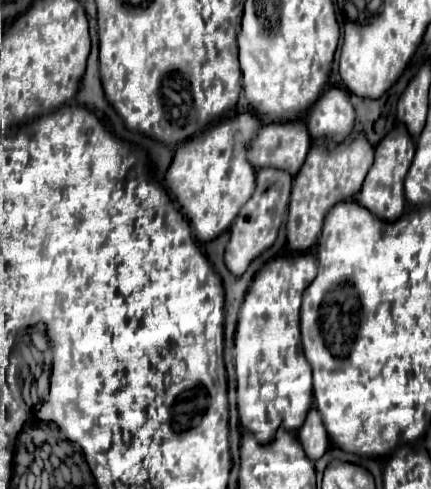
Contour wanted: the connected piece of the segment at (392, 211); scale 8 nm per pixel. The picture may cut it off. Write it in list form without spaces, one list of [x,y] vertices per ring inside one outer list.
[[[399,124],[385,140],[381,140],[375,146],[375,162],[365,178],[365,186],[361,188],[357,202],[369,208],[373,214],[377,214],[383,220],[397,220],[405,212],[405,192],[403,192],[403,182],[407,176],[407,170],[411,166],[415,154],[415,140],[409,136],[405,124]]]

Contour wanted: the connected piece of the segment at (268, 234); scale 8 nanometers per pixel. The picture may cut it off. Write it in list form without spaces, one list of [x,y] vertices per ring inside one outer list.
[[[259,168],[257,170],[257,188],[255,194],[251,196],[251,200],[245,204],[245,208],[241,208],[237,220],[231,226],[231,240],[227,244],[225,250],[225,264],[227,268],[241,276],[249,262],[253,258],[257,258],[263,250],[267,250],[279,232],[279,226],[283,222],[287,204],[289,204],[289,194],[291,194],[291,174],[277,170],[277,168]]]

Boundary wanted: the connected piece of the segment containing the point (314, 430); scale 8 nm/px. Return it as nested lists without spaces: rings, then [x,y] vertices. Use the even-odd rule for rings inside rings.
[[[311,408],[307,412],[305,424],[297,430],[297,438],[311,460],[317,460],[325,454],[329,446],[329,436],[325,432],[325,426],[321,424],[321,414],[317,412],[317,408]]]

